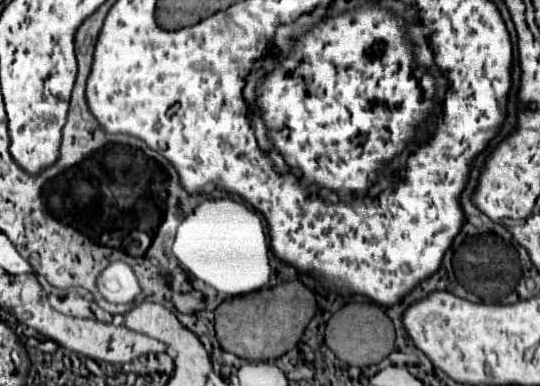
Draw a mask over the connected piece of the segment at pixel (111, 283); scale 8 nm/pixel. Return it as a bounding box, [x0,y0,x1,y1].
[96,262,140,304]

